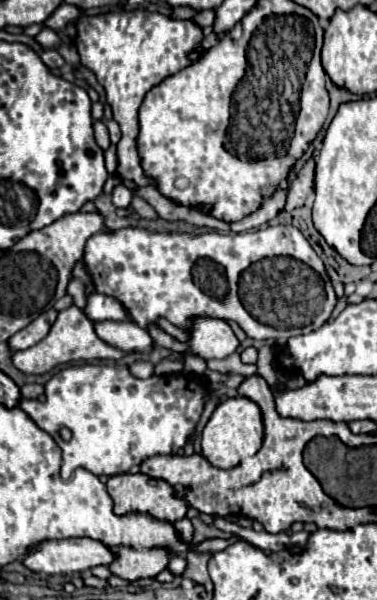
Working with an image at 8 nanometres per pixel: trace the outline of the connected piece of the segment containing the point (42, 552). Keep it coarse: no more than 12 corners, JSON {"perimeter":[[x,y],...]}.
{"perimeter":[[90,538],[46,540],[22,560],[32,572],[74,574],[110,564]]}

